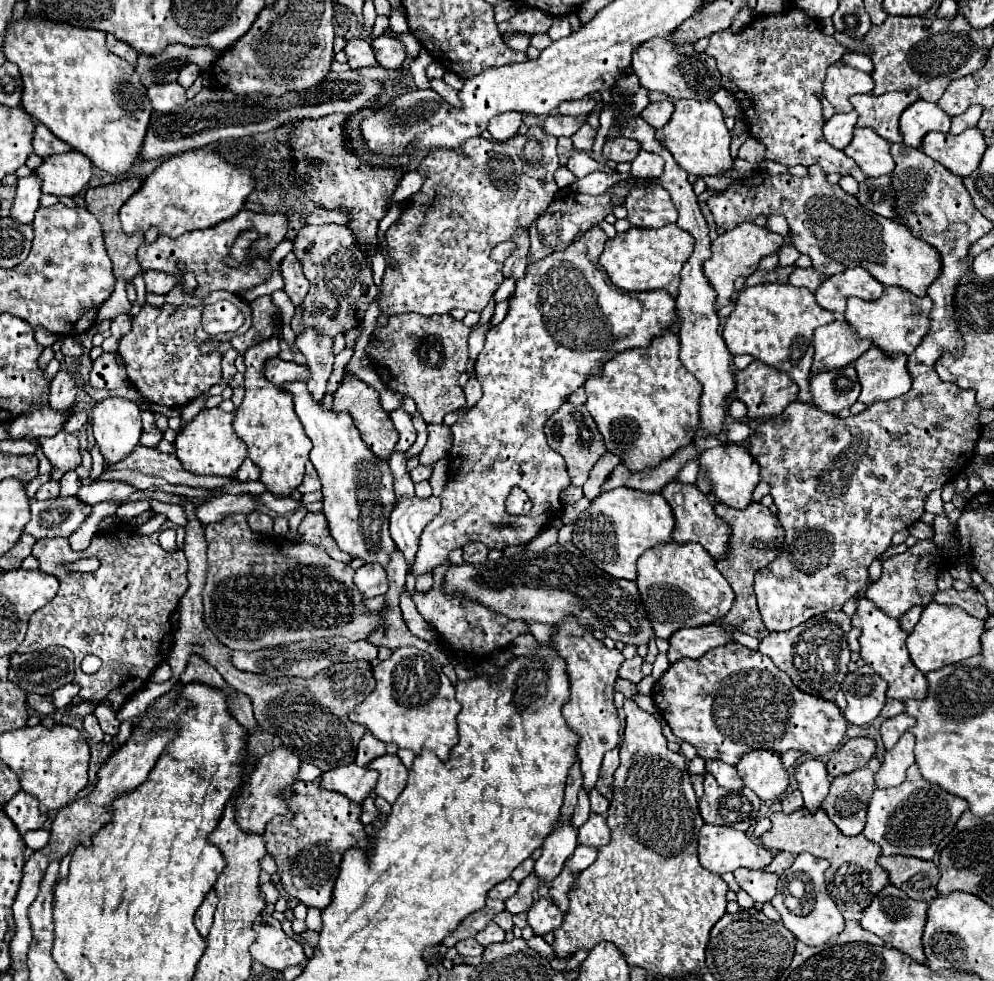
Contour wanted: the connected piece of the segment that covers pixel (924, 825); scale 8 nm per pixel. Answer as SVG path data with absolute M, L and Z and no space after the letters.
M913 764L909 766L903 784L895 788L875 788L867 806L867 824L863 836L877 842L883 856L903 854L931 860L939 842L955 828L965 810L967 802L963 798L927 782L919 774L917 764Z

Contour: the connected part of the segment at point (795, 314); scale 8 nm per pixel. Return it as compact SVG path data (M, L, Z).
M757 284L753 288L743 288L739 292L737 306L723 326L723 338L733 356L749 354L755 360L761 360L777 370L789 372L791 378L799 384L799 402L813 404L811 390L809 390L809 372L811 372L811 362L813 362L813 332L815 328L825 326L833 320L835 320L835 314L829 310L821 310L821 306L817 306L815 302L813 292L805 288L793 288L791 284Z

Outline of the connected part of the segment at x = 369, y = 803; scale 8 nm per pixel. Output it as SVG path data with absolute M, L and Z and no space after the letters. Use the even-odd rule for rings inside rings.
M367 796L365 800L363 800L363 814L361 814L361 822L363 824L373 824L377 818L379 818L379 810L375 808L375 802L373 802L373 798L371 796Z

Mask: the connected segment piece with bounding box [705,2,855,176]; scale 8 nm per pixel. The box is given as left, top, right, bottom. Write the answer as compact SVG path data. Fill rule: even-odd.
M791 2L789 10L771 16L755 16L741 32L733 32L731 28L719 30L709 38L709 46L705 54L715 58L719 74L721 74L721 88L731 92L741 108L743 116L749 124L749 134L765 146L765 158L775 160L783 166L811 166L819 164L827 174L839 172L845 176L855 162L843 154L843 150L835 150L823 138L823 114L821 114L821 84L825 80L827 68L839 62L847 52L853 52L839 44L833 36L823 34L821 24L813 20L807 12L799 10L795 2Z

